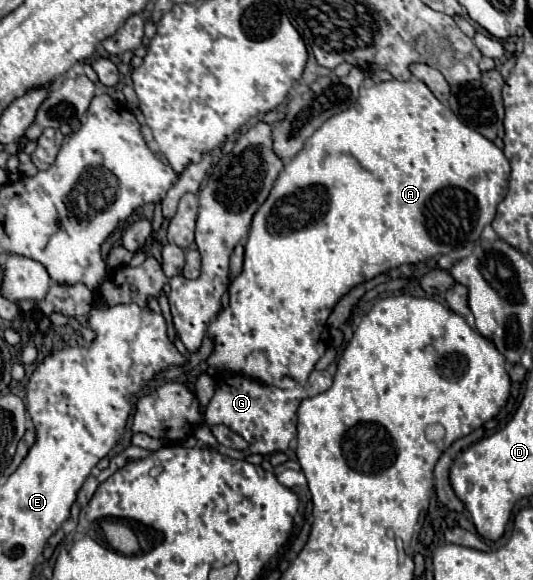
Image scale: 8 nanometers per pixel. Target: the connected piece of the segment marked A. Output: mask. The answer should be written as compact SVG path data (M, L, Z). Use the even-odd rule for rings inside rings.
M383 81L373 87L361 87L359 99L353 109L345 109L331 119L327 119L321 129L307 139L303 151L291 159L291 163L283 169L279 179L275 181L267 201L259 207L259 211L253 217L249 239L245 243L245 265L243 273L231 283L229 287L229 307L223 309L217 319L209 325L209 335L215 341L215 353L207 359L209 365L209 375L215 371L231 371L231 373L241 373L251 379L257 379L267 385L281 385L283 375L297 379L299 383L309 379L309 373L313 371L315 363L319 357L325 353L327 343L329 343L329 331L327 331L327 317L333 311L335 303L355 285L373 279L379 273L385 273L387 269L399 267L403 263L421 263L425 259L431 259L435 255L447 255L465 243L475 243L483 231L485 225L489 225L495 217L497 203L505 197L507 187L509 187L509 161L503 155L503 151L491 143L487 137L477 133L475 129L463 125L457 115L443 105L431 91L429 87L419 81ZM371 161L371 171L365 169L365 163Z

